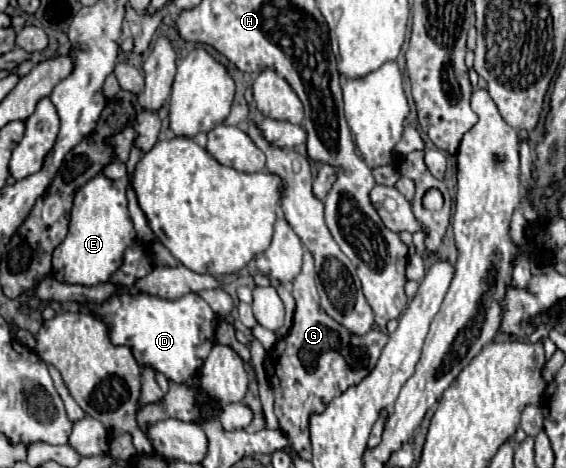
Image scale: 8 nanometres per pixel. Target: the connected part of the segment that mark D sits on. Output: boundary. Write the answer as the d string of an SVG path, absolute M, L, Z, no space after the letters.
M194 292L178 300L162 300L148 294L116 294L108 302L100 306L88 304L88 308L108 324L114 344L132 348L132 354L140 366L150 364L174 382L194 378L214 346L218 316L212 312L208 302Z

